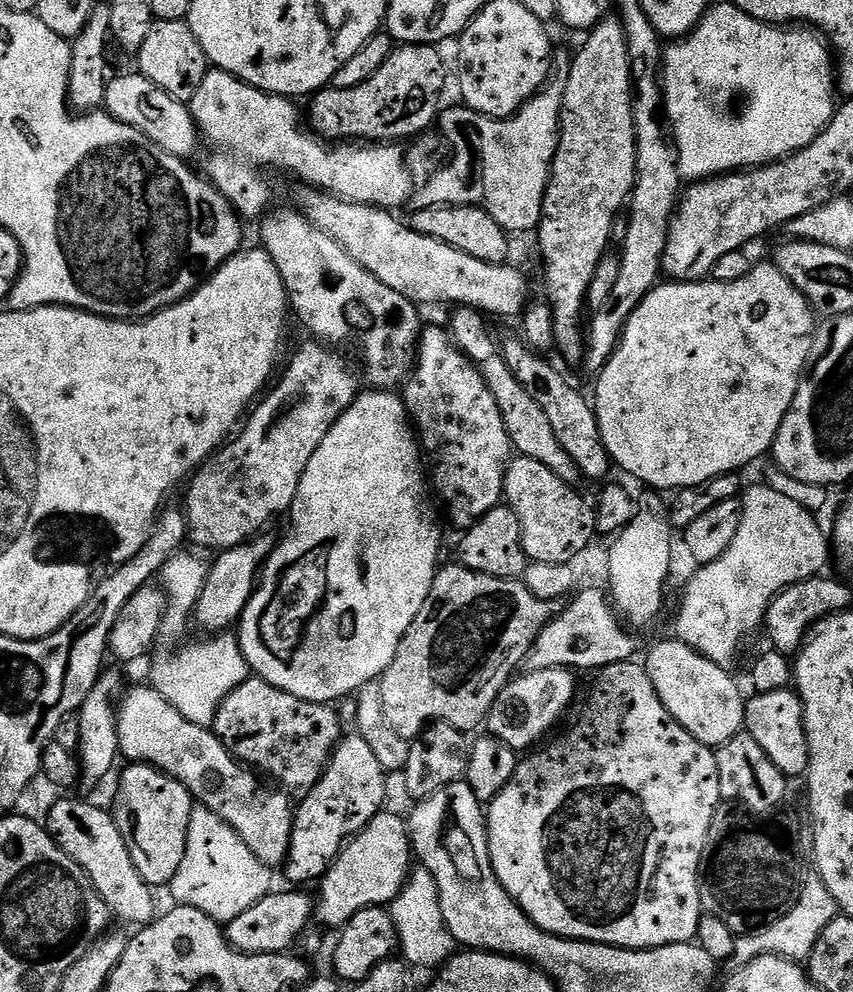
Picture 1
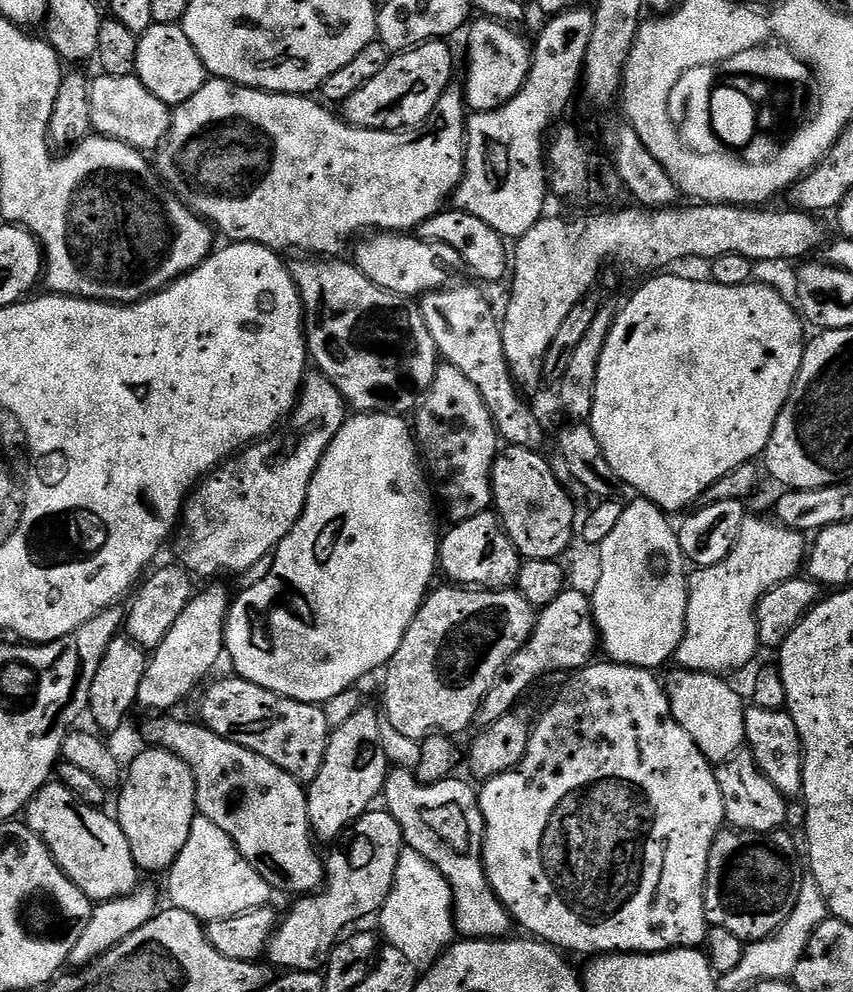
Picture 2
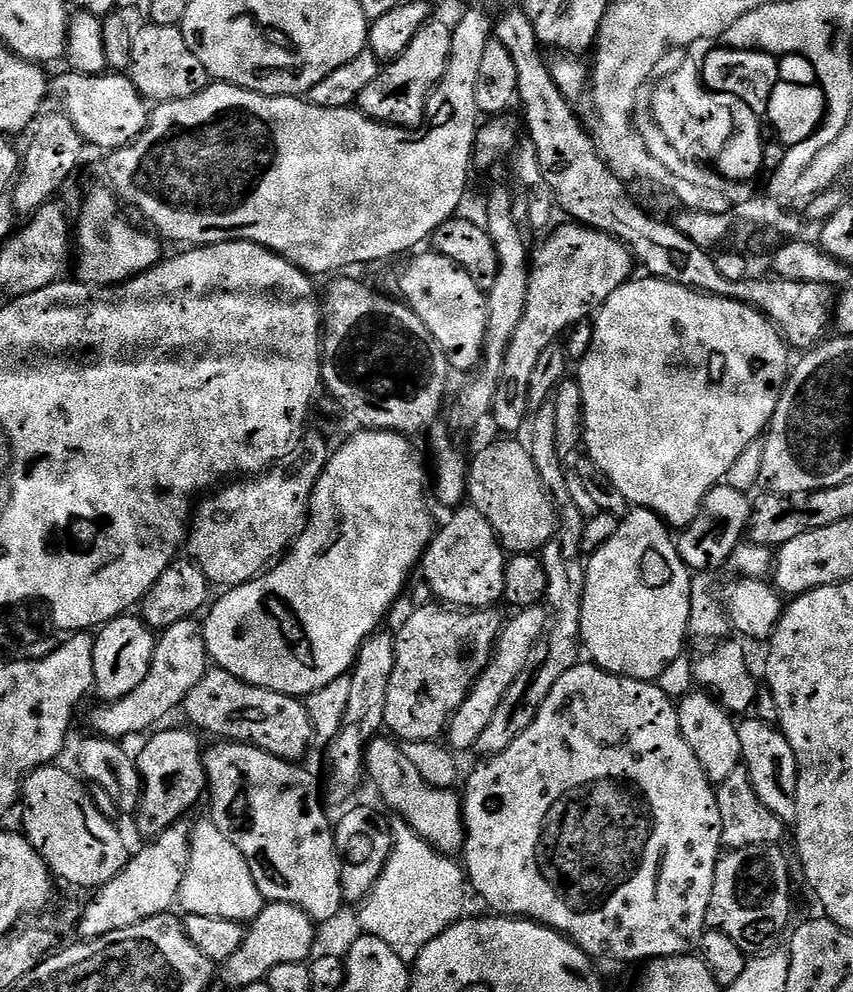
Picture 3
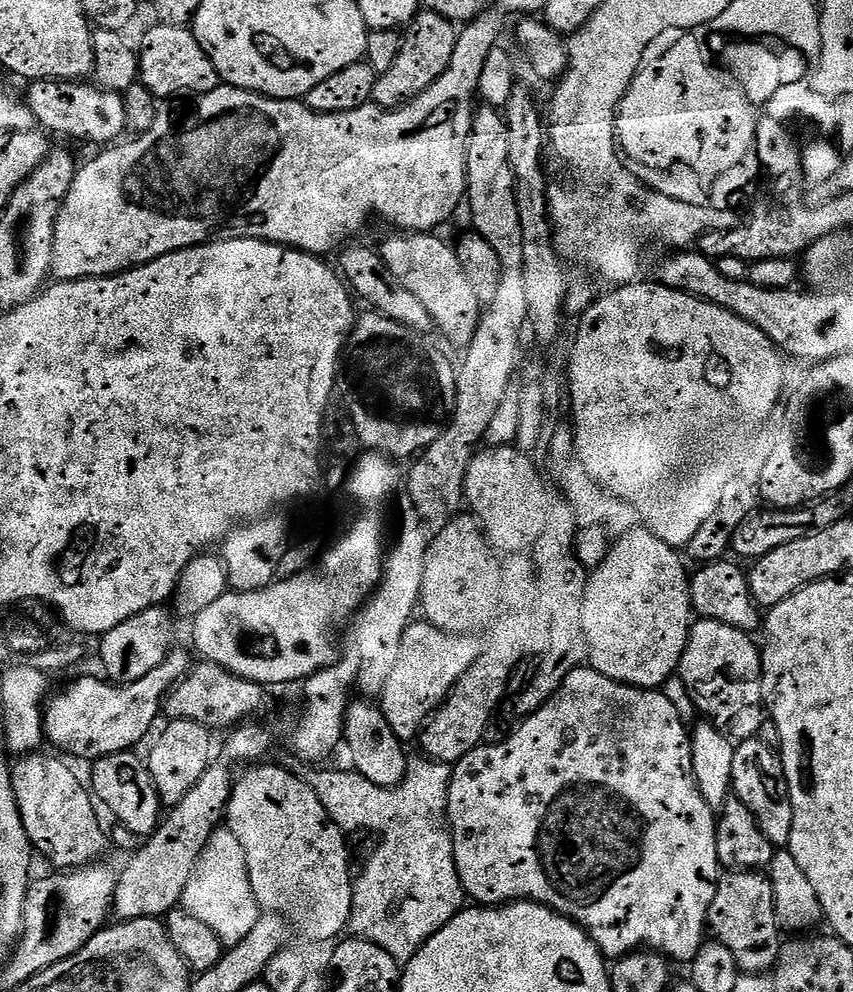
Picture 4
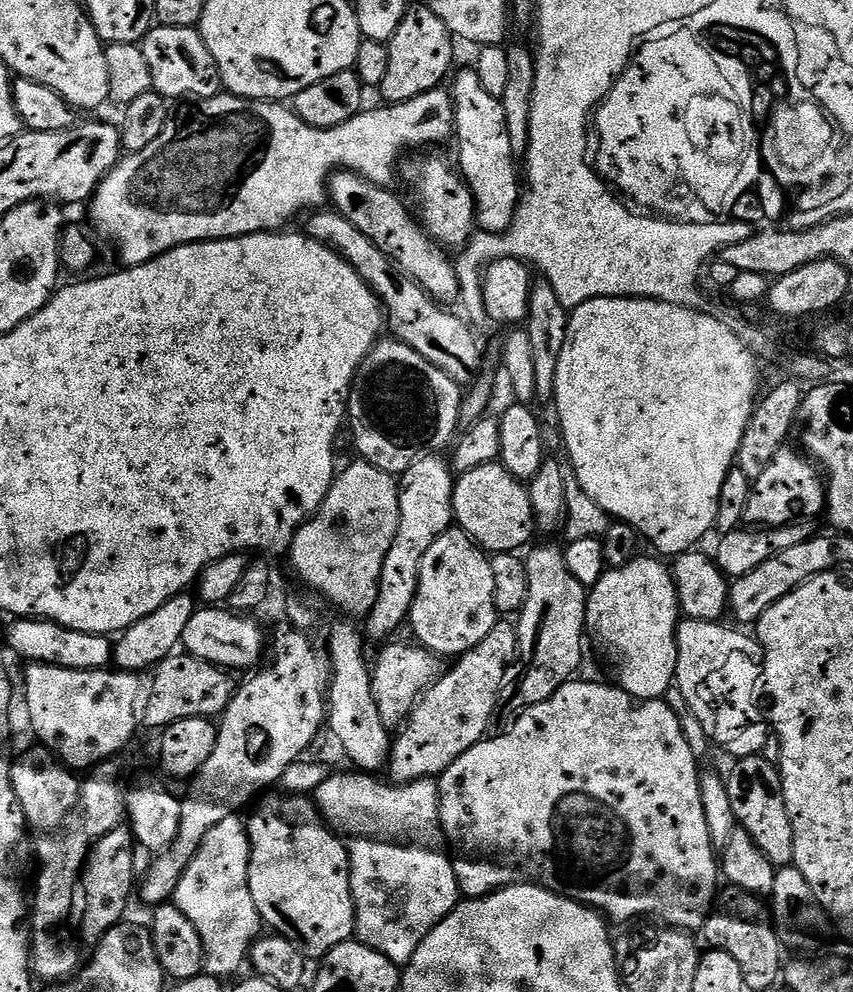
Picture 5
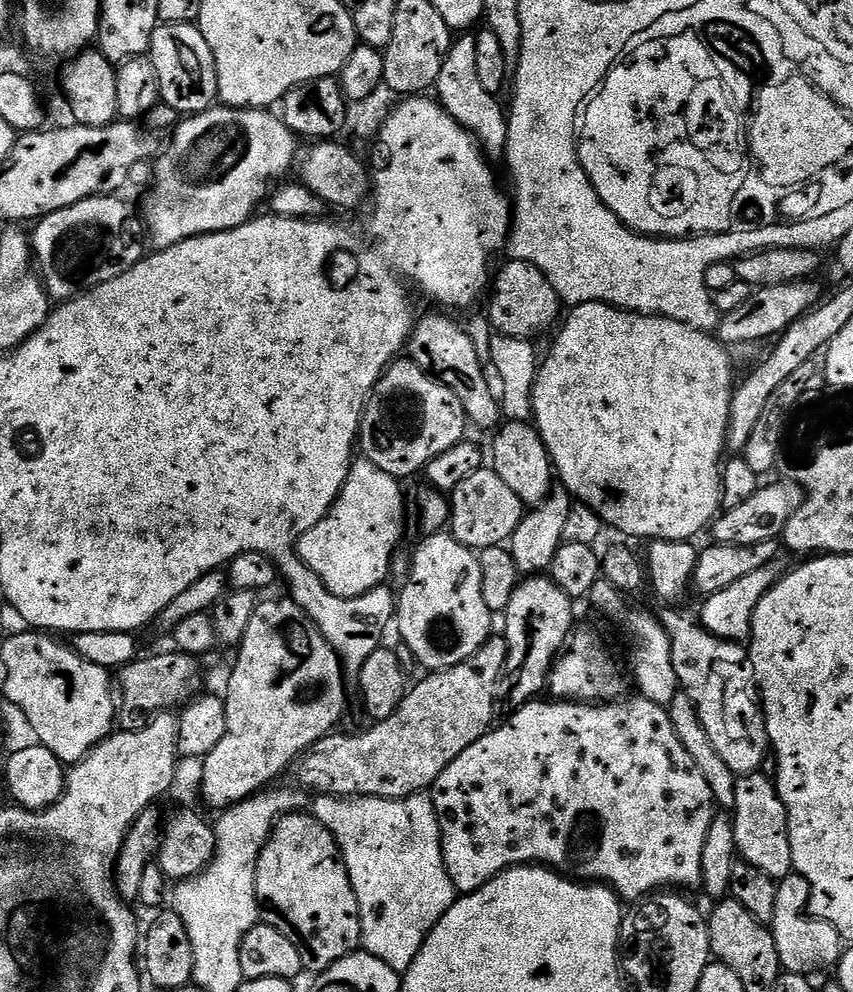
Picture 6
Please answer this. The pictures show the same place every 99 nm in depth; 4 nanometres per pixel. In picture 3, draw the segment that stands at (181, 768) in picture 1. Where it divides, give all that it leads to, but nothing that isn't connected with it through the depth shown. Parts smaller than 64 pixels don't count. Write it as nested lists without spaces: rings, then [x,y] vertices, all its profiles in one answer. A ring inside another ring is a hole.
[[[213,744],[216,745],[204,752],[204,769],[208,775],[206,796],[212,799],[210,819],[222,834],[226,834],[226,838],[230,838],[230,842],[234,842],[234,846],[238,846],[265,901],[286,902],[303,910],[316,922],[334,917],[345,907],[346,901],[340,877],[340,855],[336,853],[336,833],[333,821],[328,821],[324,813],[326,804],[322,799],[321,785],[319,788],[315,778],[300,768],[304,766],[299,763],[279,760],[274,754],[252,744]]]

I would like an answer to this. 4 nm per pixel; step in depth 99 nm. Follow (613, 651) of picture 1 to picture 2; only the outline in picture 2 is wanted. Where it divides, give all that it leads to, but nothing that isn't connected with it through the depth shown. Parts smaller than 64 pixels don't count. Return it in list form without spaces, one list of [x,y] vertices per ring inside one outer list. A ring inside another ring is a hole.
[[[565,587],[562,594],[558,594],[558,598],[554,598],[554,602],[550,602],[550,606],[539,609],[536,625],[523,646],[514,654],[514,658],[510,658],[506,674],[501,675],[499,680],[494,682],[494,686],[490,690],[490,694],[486,694],[484,704],[478,710],[475,723],[480,728],[490,726],[494,722],[498,722],[498,718],[502,718],[506,713],[511,712],[513,708],[521,703],[520,700],[528,692],[528,687],[535,680],[540,680],[543,676],[548,676],[551,672],[564,671],[564,674],[571,674],[579,669],[588,667],[593,663],[595,652],[598,652],[598,635],[596,629],[595,618],[592,616],[592,602],[590,596],[586,593],[579,593],[572,587]]]

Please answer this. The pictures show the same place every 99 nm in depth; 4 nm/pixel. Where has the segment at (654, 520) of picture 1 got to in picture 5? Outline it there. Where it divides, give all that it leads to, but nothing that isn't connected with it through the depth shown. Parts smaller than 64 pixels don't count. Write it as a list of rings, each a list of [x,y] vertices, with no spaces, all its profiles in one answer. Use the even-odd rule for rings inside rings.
[[[638,556],[626,566],[607,569],[592,589],[587,600],[585,627],[599,642],[612,670],[616,686],[626,690],[636,700],[663,699],[673,687],[677,670],[676,632],[680,621],[676,583],[671,569],[654,558]]]

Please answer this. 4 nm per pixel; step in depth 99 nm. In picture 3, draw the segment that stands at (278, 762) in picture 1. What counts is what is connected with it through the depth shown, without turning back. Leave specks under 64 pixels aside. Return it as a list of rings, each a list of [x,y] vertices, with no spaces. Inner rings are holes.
[[[209,667],[202,682],[198,682],[198,686],[194,686],[194,690],[190,690],[190,694],[184,700],[182,712],[188,715],[189,722],[187,721],[187,723],[201,733],[209,732],[210,735],[216,736],[212,738],[219,738],[224,742],[252,744],[256,748],[274,754],[279,760],[303,761],[302,758],[307,754],[308,747],[314,744],[308,705],[303,699],[248,684],[224,668]]]

